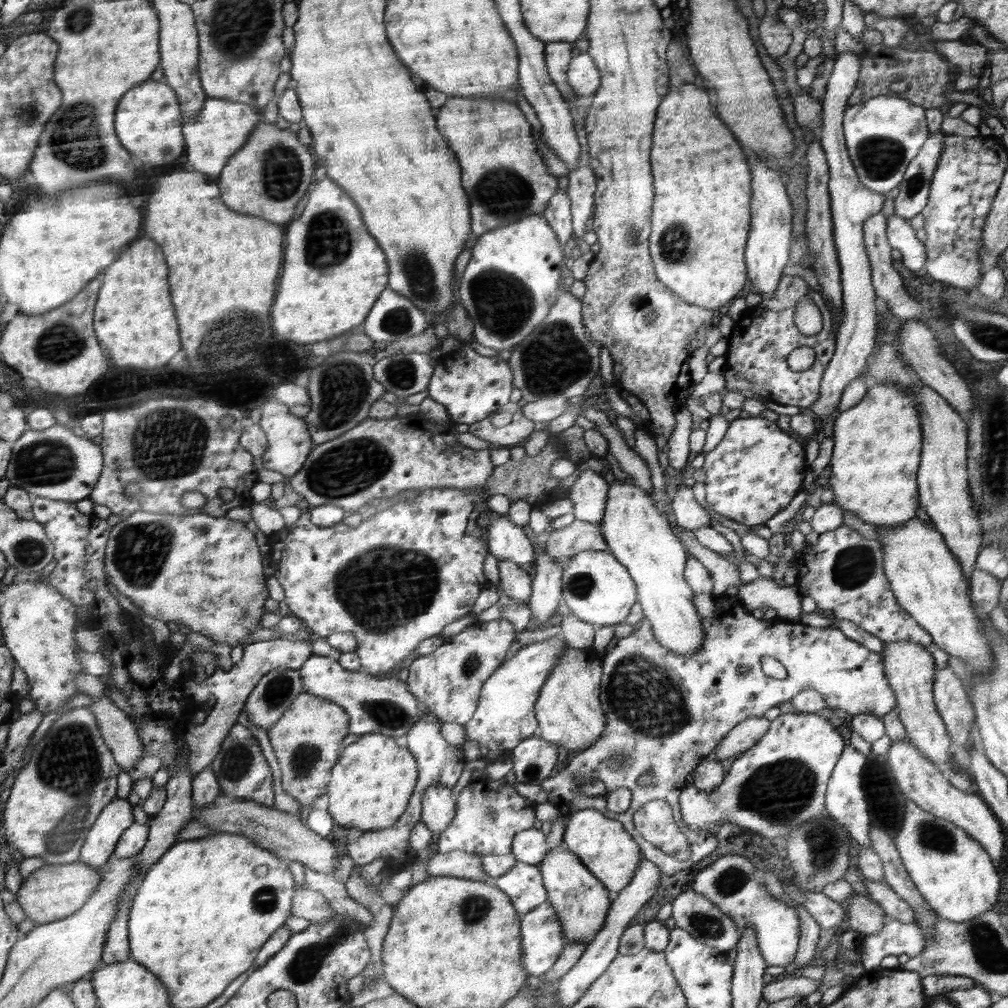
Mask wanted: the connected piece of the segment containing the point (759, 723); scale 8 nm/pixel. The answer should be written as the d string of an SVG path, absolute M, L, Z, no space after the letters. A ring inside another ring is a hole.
M748 717L737 724L716 746L711 759L722 762L733 759L745 750L752 748L768 732L771 721L765 717Z

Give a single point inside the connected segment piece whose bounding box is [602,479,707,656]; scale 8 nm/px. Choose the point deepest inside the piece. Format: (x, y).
(640, 538)

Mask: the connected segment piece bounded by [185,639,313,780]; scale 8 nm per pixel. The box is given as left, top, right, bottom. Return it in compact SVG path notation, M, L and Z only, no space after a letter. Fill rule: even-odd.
M272 639L253 642L244 646L244 655L241 661L229 671L222 671L222 666L220 666L202 682L196 682L192 677L189 678L186 682L188 683L186 689L194 701L206 706L207 701L215 700L210 706L211 711L209 711L206 721L200 725L190 724L189 730L185 734L185 740L192 746L190 771L193 780L198 778L202 771L206 771L206 768L210 768L214 764L218 753L222 750L224 741L238 722L245 702L257 682L270 670L280 666L298 670L313 655L311 649L305 640Z

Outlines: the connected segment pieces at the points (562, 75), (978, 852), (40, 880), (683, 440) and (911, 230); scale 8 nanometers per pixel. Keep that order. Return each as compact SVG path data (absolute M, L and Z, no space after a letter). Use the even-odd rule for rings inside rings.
M565 41L550 42L545 46L545 61L548 63L549 74L568 105L569 102L587 102L573 91L569 83L568 71L570 61L573 60L573 48L574 44Z
M909 800L894 841L910 880L941 917L957 923L972 922L989 912L998 900L1000 886L996 864L992 864L981 842L974 840L962 827L922 810Z
M82 860L74 864L47 864L40 866L32 876L25 879L16 900L24 907L29 919L35 920L38 925L47 925L82 910L104 880L105 874L102 874L97 866L86 864Z
M682 407L677 412L677 424L674 434L667 440L669 447L667 455L669 465L674 469L686 472L685 466L690 454L689 440L692 428L692 417L687 407Z
M887 216L887 241L901 252L902 262L908 270L919 272L924 269L928 258L925 244L916 237L916 229L909 219Z

